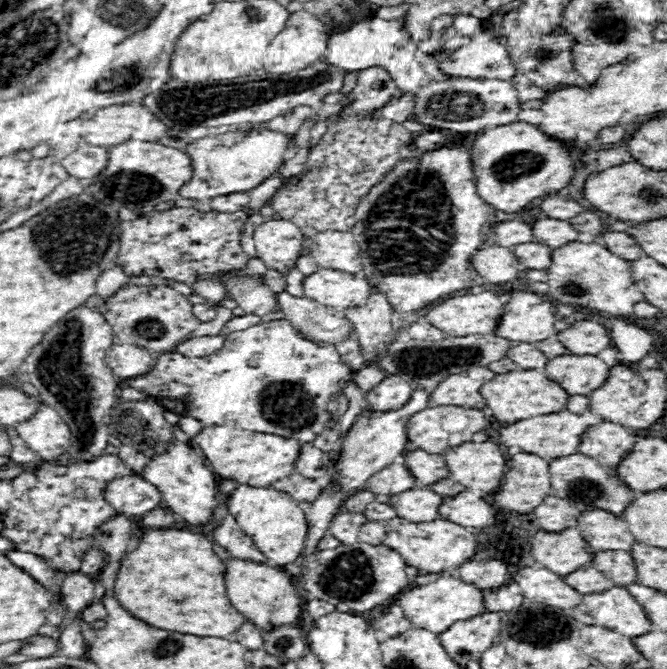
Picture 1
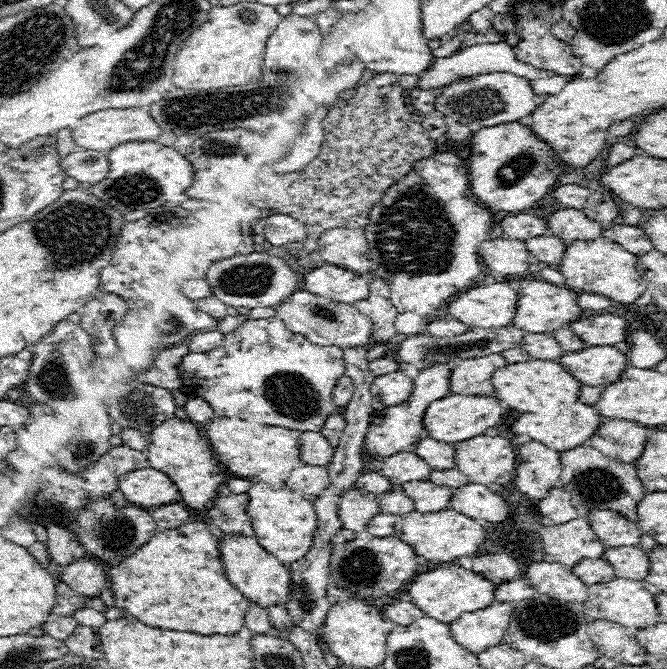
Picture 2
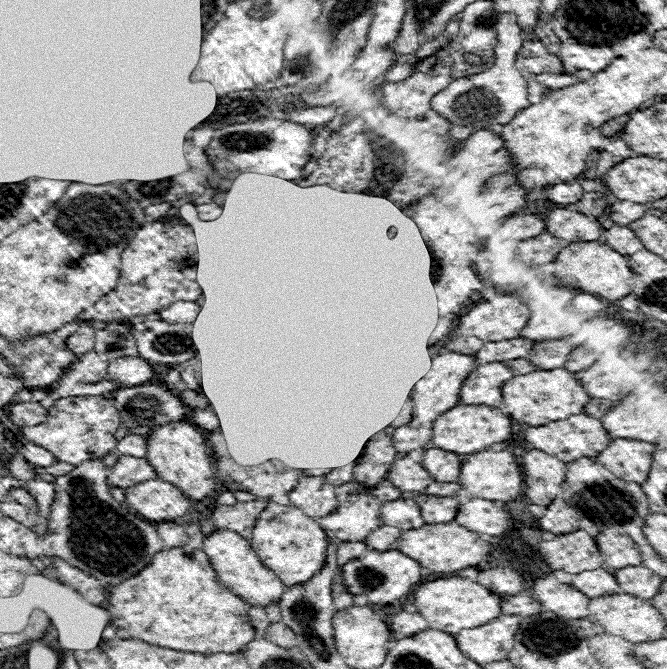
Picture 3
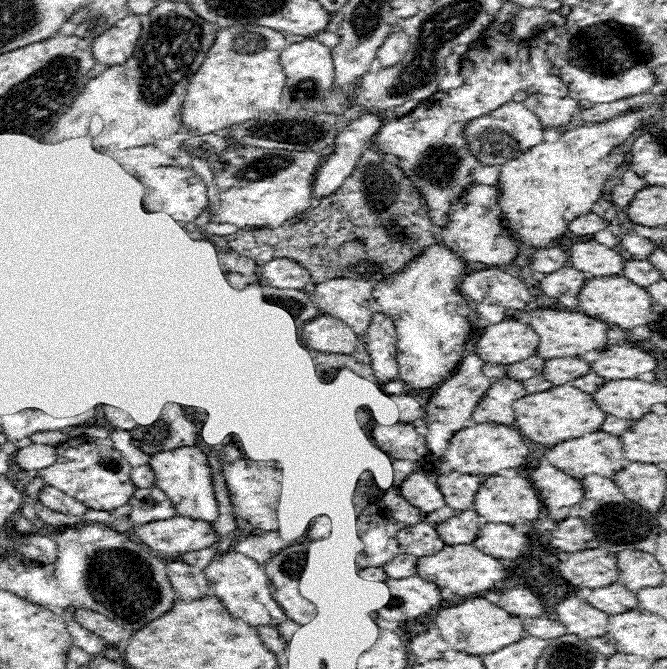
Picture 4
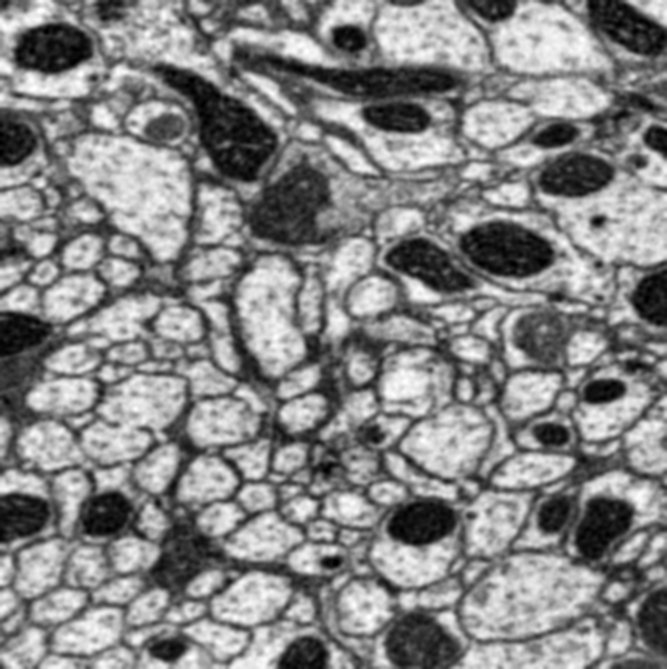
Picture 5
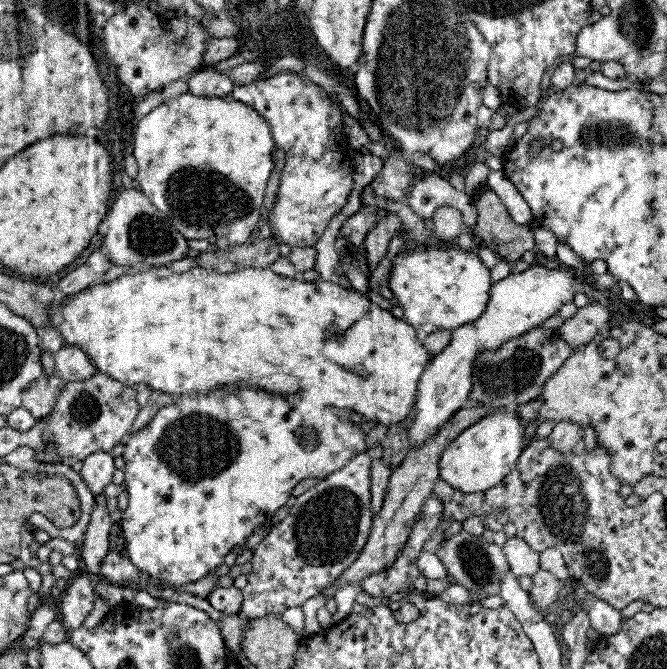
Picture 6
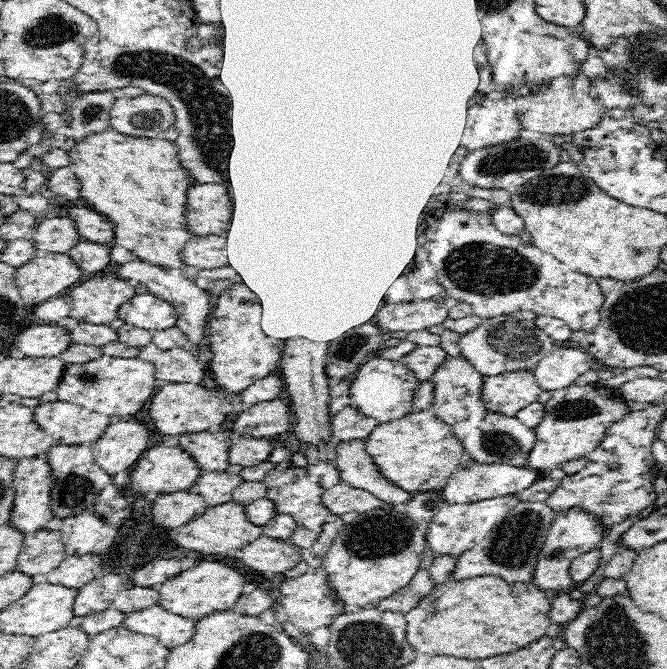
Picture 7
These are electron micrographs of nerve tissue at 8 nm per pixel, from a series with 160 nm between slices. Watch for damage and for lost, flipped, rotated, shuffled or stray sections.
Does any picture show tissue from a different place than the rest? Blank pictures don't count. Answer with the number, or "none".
6

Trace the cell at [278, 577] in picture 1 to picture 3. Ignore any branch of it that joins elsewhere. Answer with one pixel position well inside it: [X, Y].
[233, 557]

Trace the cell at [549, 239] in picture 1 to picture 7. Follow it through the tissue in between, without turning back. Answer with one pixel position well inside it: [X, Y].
[55, 235]

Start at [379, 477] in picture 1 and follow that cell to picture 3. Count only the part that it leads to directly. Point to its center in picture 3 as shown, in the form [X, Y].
[411, 476]

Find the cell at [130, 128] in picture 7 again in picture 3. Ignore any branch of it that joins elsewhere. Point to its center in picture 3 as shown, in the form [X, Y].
[492, 98]

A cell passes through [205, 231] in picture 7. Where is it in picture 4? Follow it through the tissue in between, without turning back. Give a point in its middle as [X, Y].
[475, 233]

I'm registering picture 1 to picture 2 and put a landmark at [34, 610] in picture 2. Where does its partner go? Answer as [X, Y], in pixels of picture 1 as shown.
[28, 617]

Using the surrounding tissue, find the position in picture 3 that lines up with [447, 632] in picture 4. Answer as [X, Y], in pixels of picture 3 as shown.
[430, 606]

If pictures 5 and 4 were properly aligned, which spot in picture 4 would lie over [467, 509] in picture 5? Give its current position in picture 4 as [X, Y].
[258, 563]

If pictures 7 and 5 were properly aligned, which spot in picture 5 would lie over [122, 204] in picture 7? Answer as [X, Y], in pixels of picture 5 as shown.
[137, 219]

